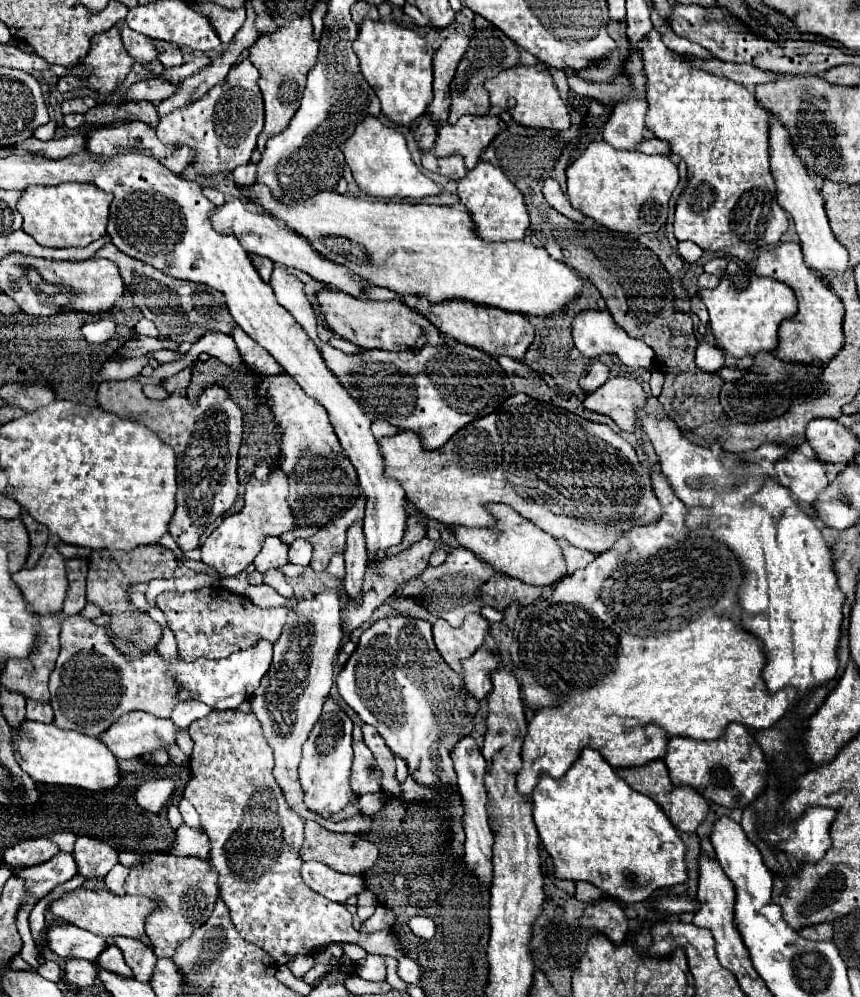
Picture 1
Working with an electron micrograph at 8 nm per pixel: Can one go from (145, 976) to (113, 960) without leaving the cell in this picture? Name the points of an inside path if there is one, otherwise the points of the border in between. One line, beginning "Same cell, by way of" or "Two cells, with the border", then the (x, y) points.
Two cells, with the border (109, 943), (117, 945), (117, 947), (122, 951), (125, 963), (130, 967), (130, 972), (133, 972), (133, 977)

